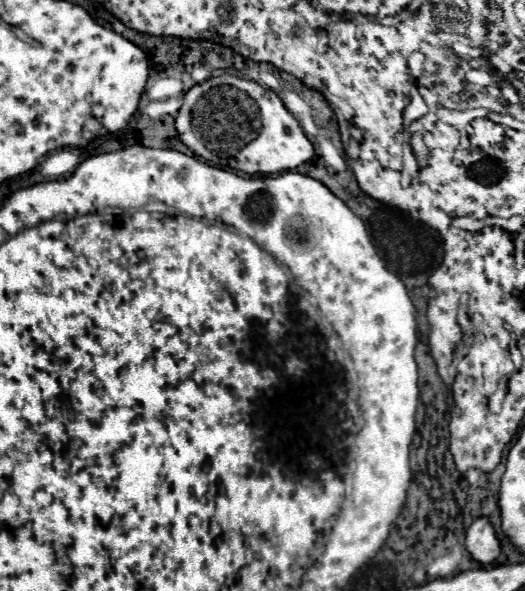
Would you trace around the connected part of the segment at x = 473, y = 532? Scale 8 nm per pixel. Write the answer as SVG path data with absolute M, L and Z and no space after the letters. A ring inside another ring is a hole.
M478 518L466 530L466 548L472 558L484 566L492 564L500 556L500 542L488 518Z

